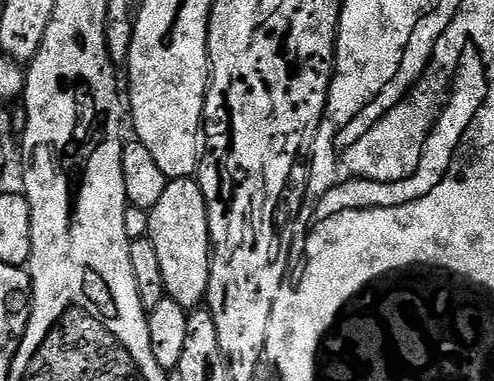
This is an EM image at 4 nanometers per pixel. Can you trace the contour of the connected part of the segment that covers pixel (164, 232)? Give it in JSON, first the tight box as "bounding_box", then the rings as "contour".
{"bounding_box":[148,178,211,309],"contour":[[[196,178],[170,179],[163,197],[149,213],[148,238],[155,245],[155,254],[163,269],[165,294],[186,309],[197,309],[209,294],[211,244],[209,242],[209,210],[203,189]]]}

